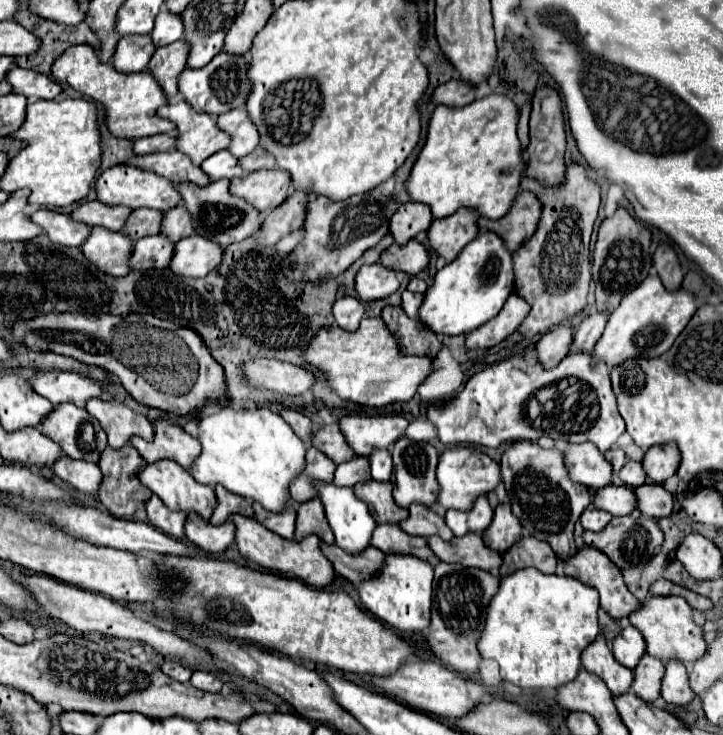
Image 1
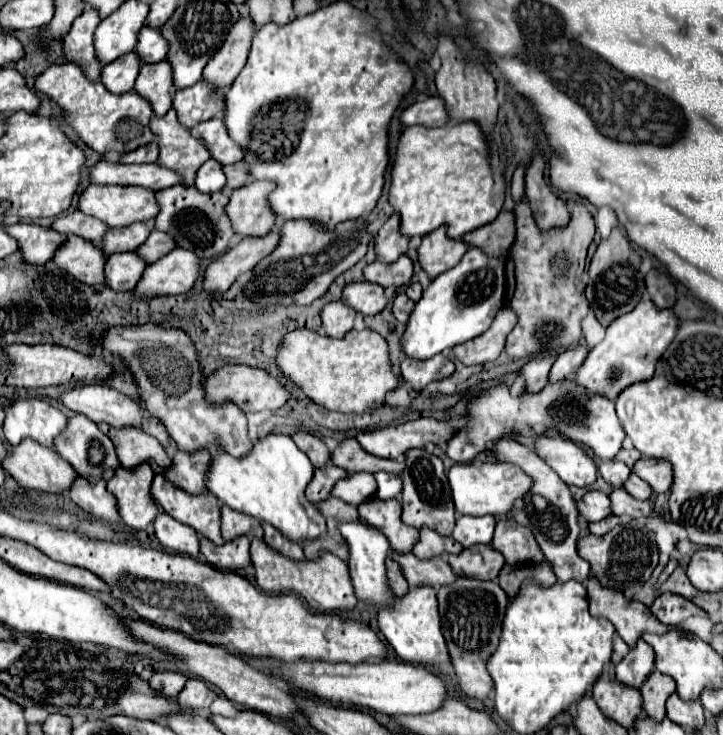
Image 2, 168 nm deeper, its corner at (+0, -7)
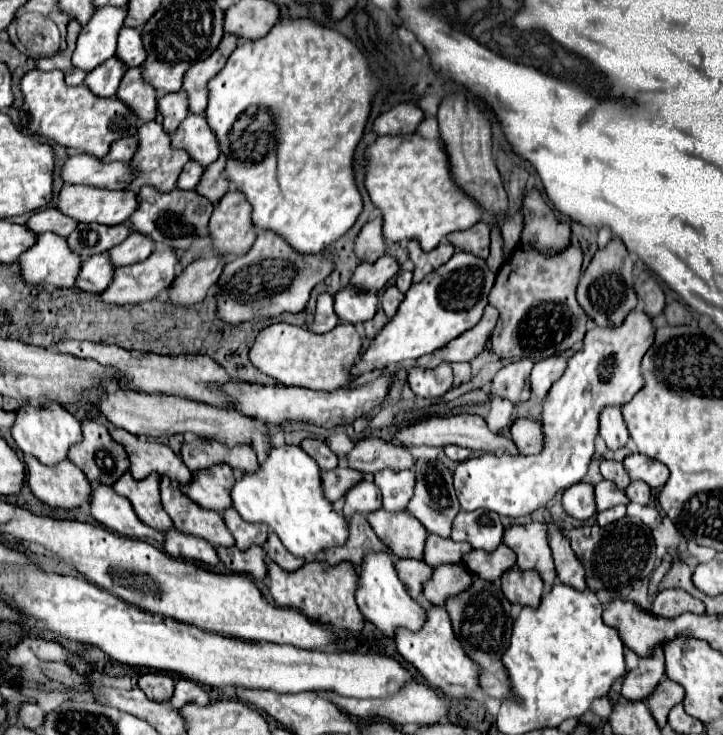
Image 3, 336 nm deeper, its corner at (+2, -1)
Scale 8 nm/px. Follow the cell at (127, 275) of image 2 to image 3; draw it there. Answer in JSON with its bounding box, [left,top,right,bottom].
[75,254,113,294]

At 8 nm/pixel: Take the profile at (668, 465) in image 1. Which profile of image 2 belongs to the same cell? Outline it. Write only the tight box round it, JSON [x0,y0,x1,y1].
[633,458,673,494]

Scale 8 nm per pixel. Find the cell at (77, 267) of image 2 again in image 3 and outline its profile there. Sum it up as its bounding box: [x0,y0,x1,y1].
[17,234,81,288]

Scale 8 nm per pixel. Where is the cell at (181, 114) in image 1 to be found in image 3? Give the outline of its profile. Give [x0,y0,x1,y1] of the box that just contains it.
[127,116,189,192]

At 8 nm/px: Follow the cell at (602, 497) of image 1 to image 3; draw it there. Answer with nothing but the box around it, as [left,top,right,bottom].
[563,482,595,520]

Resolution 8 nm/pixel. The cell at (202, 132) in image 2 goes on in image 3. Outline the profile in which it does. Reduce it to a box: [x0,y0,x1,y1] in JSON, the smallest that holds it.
[173,114,219,166]

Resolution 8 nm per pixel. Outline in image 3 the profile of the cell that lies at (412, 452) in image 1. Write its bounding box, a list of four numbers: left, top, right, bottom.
[407,458,459,538]

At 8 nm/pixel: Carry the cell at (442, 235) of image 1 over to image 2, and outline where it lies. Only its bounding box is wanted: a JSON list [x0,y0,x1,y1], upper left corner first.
[419,226,469,278]

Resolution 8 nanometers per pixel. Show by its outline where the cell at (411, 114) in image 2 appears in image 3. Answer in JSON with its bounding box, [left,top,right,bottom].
[373,104,423,136]

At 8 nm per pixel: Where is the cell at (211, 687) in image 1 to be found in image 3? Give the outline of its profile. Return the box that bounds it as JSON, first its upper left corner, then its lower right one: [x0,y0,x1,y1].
[169,678,209,708]

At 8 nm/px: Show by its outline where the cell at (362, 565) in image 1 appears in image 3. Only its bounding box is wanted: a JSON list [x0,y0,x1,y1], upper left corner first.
[395,560,433,600]

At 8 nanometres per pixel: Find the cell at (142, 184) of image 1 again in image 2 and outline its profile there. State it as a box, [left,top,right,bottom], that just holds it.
[79,184,159,228]

